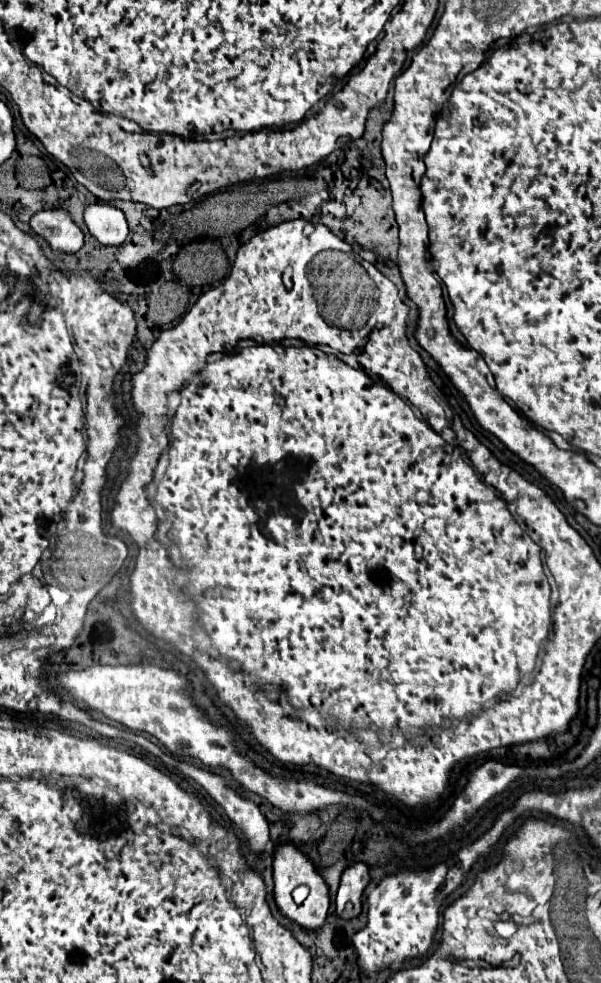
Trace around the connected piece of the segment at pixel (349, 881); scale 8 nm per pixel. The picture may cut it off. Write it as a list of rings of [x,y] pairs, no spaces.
[[[353,863],[345,875],[341,875],[341,885],[337,891],[337,915],[345,921],[357,919],[363,909],[363,891],[367,889],[371,877],[365,863]]]

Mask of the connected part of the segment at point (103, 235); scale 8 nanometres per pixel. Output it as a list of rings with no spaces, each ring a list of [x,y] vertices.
[[[107,203],[87,205],[85,225],[101,245],[121,245],[129,233],[125,213]]]

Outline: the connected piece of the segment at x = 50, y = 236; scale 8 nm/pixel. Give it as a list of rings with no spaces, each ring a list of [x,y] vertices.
[[[51,209],[51,211],[39,211],[31,217],[31,229],[43,237],[53,251],[63,253],[77,253],[85,239],[81,229],[71,221],[69,213],[63,209]]]

